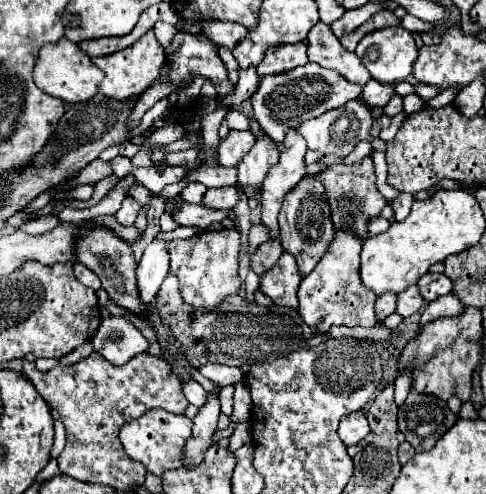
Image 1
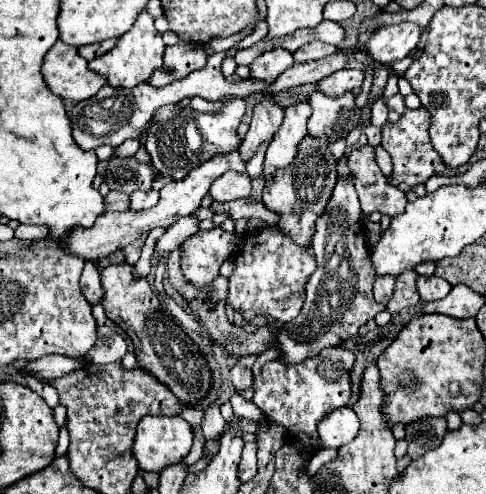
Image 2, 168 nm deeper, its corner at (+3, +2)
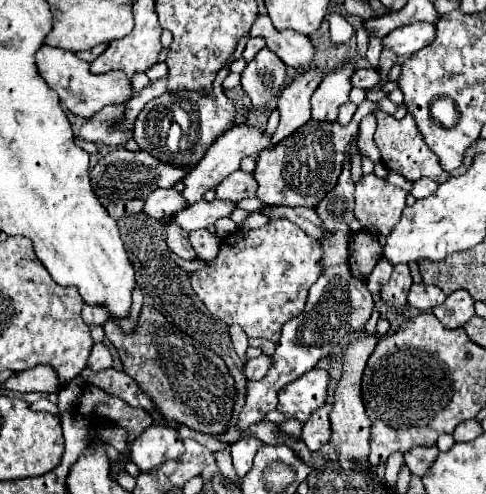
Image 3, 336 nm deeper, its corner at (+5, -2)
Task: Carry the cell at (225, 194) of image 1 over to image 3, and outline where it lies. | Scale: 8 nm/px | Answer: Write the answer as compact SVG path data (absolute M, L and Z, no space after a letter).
M243 170L233 172L231 176L227 176L219 186L217 186L217 198L221 200L243 200L243 198L253 198L257 192L257 182L253 178L253 174L247 174Z

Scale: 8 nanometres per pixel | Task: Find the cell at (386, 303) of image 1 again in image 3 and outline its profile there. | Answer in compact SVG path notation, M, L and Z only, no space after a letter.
M381 256L381 260L379 260L377 266L373 268L373 272L365 278L365 284L367 284L369 292L371 292L371 294L379 294L381 284L389 282L391 272L393 272L393 266L389 264L389 260L385 260L385 256Z

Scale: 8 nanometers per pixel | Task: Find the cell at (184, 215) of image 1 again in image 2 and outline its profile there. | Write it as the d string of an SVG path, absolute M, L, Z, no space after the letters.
M241 198L241 200L227 202L227 204L213 202L211 204L211 210L215 214L229 214L231 220L241 220L241 218L257 216L257 218L269 222L269 224L275 224L277 222L277 214L275 212L269 212L261 202L255 202L253 198Z

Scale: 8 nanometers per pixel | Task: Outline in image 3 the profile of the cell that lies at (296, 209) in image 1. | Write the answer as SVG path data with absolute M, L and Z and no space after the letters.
M366 99L358 105L347 126L341 126L339 122L329 124L309 120L297 132L293 132L293 136L281 140L281 144L263 150L253 172L255 180L259 182L257 196L267 204L277 206L317 206L325 198L325 194L337 184L339 172L345 164L345 152L353 142L353 136L357 134L359 122L375 110L379 110L377 104Z

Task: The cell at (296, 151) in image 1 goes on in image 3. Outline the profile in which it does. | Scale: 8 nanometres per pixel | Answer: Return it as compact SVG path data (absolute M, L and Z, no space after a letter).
M311 68L301 72L299 76L293 78L291 84L287 84L279 96L279 112L281 112L281 122L277 132L271 138L271 146L293 134L297 128L301 128L309 118L311 118L311 96L317 90L317 86L323 80L323 70Z

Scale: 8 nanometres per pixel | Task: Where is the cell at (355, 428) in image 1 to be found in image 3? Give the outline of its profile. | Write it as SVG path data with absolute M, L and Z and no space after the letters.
M327 396L327 404L317 408L317 412L313 412L313 416L303 424L301 438L311 452L319 450L325 444L325 440L329 440L329 436L331 436L331 426L329 426L331 404L333 404L333 400Z

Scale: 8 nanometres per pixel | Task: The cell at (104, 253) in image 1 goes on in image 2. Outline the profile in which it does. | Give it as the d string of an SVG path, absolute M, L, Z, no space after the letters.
M127 262L99 268L103 284L103 308L107 318L117 322L133 340L141 368L157 376L171 392L189 404L199 402L211 386L211 370L205 364L195 342L161 310L159 298L153 294L145 276L135 276L135 268Z

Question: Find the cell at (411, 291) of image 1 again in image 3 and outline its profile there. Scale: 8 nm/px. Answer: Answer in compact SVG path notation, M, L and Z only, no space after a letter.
M397 264L393 270L393 276L385 288L381 288L381 300L389 306L405 306L407 304L407 292L411 288L411 274L407 264Z

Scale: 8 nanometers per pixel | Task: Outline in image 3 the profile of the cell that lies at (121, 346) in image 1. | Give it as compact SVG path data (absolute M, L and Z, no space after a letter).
M95 344L93 350L91 350L91 354L89 354L87 368L99 372L99 370L107 370L107 368L111 368L111 362L113 362L113 358L111 358L109 348L107 348L105 344Z

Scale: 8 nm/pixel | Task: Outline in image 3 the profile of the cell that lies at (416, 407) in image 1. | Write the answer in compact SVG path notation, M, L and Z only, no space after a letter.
M433 446L433 448L413 448L411 452L405 454L405 464L409 466L411 474L423 478L425 470L429 470L433 466L433 460L437 458L437 454L439 454L437 446Z

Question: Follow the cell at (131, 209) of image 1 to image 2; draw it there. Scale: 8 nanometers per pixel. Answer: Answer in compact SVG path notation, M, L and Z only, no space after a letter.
M137 190L137 192L131 194L129 208L139 212L139 210L145 210L145 208L155 206L157 200L159 200L159 192L155 192L155 190L149 190L149 192L141 192L141 190Z

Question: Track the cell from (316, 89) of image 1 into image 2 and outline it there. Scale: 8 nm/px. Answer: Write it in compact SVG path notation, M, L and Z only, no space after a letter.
M343 68L343 70L337 70L333 72L331 76L319 80L315 84L315 90L323 92L325 96L331 96L331 98L339 98L343 96L345 92L351 92L355 88L361 88L363 84L363 72L361 70L349 70L349 68Z

